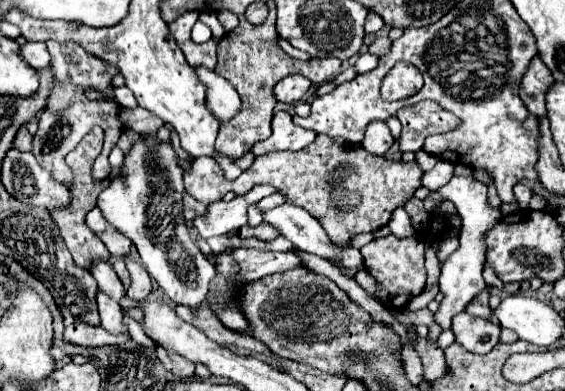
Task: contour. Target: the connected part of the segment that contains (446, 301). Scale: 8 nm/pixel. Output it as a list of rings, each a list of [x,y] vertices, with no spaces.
[[[453,176],[443,188],[437,190],[445,200],[451,200],[457,206],[457,214],[463,220],[463,226],[459,230],[459,248],[443,262],[441,268],[441,292],[445,294],[439,312],[435,314],[435,322],[445,330],[451,328],[451,320],[455,314],[463,312],[465,306],[471,302],[471,298],[475,298],[485,284],[483,280],[483,266],[485,266],[485,252],[487,252],[487,244],[485,244],[485,236],[491,228],[495,228],[501,220],[503,220],[503,212],[499,212],[497,208],[491,208],[489,200],[487,200],[487,186],[479,180],[475,180],[473,176],[463,178],[463,176]]]

